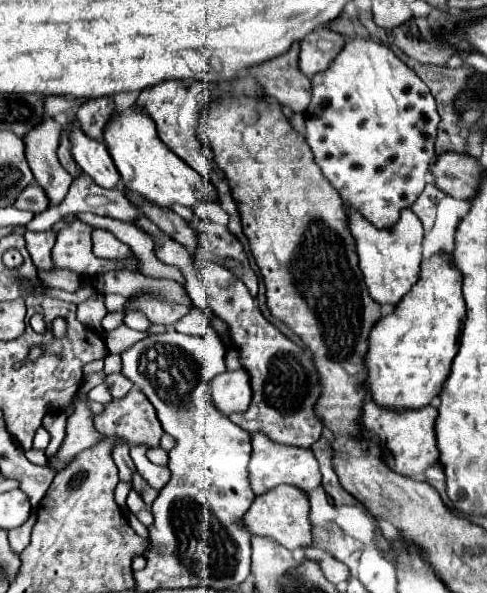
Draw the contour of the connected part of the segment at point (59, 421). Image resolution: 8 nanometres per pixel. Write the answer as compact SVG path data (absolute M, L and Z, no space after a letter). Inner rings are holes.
M64 413L46 415L42 425L44 425L44 427L50 431L50 435L52 435L50 445L48 445L48 449L46 449L46 455L50 457L50 455L56 453L56 447L60 447L62 439L64 439L64 435L66 435L66 431L64 431L64 429L66 429L66 415L64 415Z

